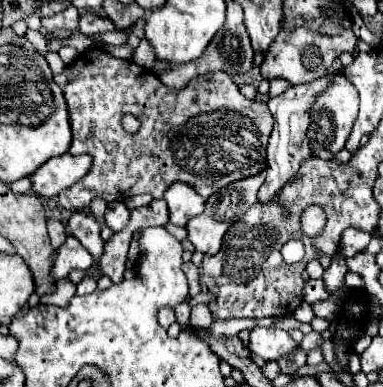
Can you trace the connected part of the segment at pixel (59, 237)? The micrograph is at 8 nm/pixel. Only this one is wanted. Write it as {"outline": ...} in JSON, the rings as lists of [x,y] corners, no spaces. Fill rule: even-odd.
{"outline":[[[49,218],[47,220],[47,228],[49,228],[49,238],[51,238],[53,248],[59,248],[67,238],[67,228],[57,218]]]}

